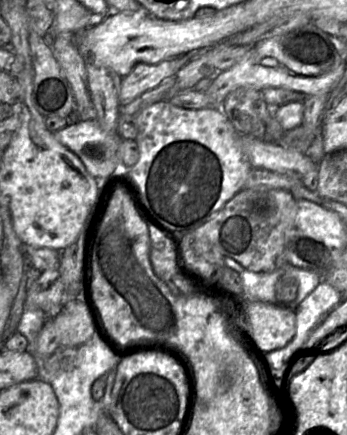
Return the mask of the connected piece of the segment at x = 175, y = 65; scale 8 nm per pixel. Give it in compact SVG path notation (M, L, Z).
M188 52L187 54L179 58L173 58L167 61L163 61L156 65L137 65L128 76L123 77L119 92L120 105L129 104L139 96L142 96L144 93L157 88L168 79L176 79L178 72L199 53L201 52Z

